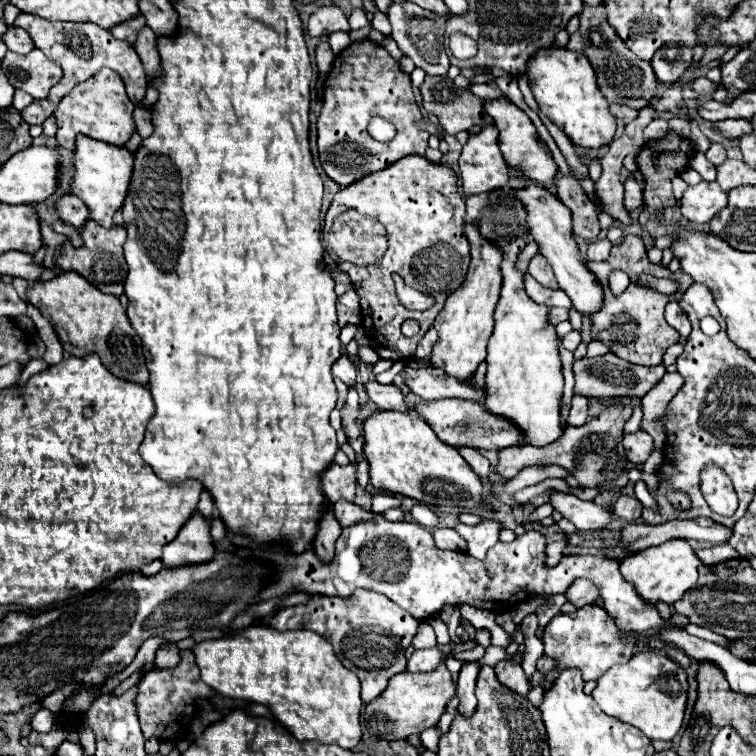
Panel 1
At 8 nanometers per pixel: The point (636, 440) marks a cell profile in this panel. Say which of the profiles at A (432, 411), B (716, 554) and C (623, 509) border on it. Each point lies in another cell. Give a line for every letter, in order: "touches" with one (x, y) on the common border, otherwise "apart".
A: apart
B: apart
C: apart

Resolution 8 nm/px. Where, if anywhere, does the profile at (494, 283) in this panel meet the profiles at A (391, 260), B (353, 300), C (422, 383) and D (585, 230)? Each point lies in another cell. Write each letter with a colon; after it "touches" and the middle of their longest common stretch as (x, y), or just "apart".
A: touches (465, 274)
B: apart
C: touches (447, 374)
D: apart

